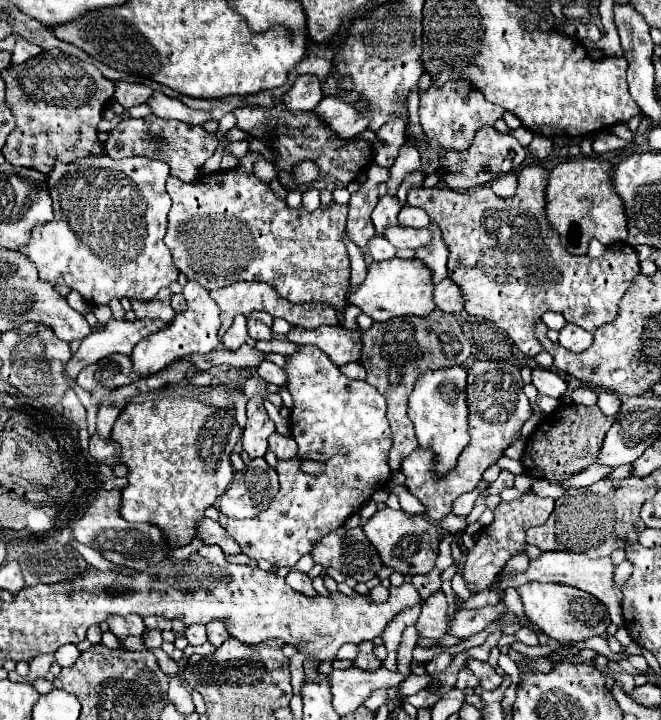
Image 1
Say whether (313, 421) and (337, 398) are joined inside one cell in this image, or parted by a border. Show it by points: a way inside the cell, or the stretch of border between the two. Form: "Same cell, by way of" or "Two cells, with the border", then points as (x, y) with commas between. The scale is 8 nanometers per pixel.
Same cell, by way of (324, 412)

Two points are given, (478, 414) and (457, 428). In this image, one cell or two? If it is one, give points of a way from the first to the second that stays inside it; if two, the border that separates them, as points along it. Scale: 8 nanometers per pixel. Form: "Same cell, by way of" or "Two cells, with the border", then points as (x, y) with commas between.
Two cells, with the border (420, 448), (433, 452), (432, 470), (438, 478), (447, 476), (457, 468), (461, 453), (469, 446), (471, 440), (466, 394), (468, 370)

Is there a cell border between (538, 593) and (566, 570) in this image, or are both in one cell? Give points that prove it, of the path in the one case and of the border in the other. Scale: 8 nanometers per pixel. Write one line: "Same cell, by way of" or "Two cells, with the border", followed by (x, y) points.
Two cells, with the border (518, 590), (530, 582), (570, 585), (599, 599), (610, 613), (612, 622)

